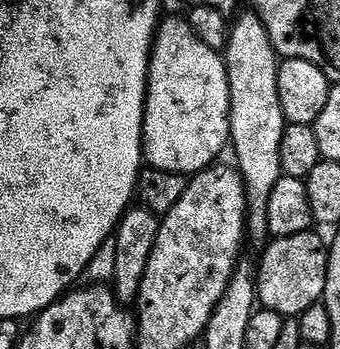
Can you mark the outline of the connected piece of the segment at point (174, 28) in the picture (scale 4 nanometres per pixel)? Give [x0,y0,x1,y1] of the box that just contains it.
[142,19,230,174]

